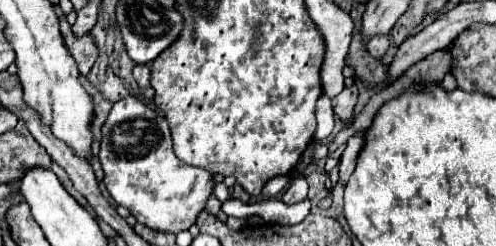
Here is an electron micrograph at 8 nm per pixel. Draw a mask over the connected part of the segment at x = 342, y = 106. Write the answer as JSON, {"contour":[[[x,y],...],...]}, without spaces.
{"contour":[[[351,86],[351,88],[345,88],[341,94],[337,94],[331,100],[333,102],[333,112],[343,122],[345,128],[349,128],[353,124],[353,108],[357,104],[357,96],[359,96],[357,86]]]}

